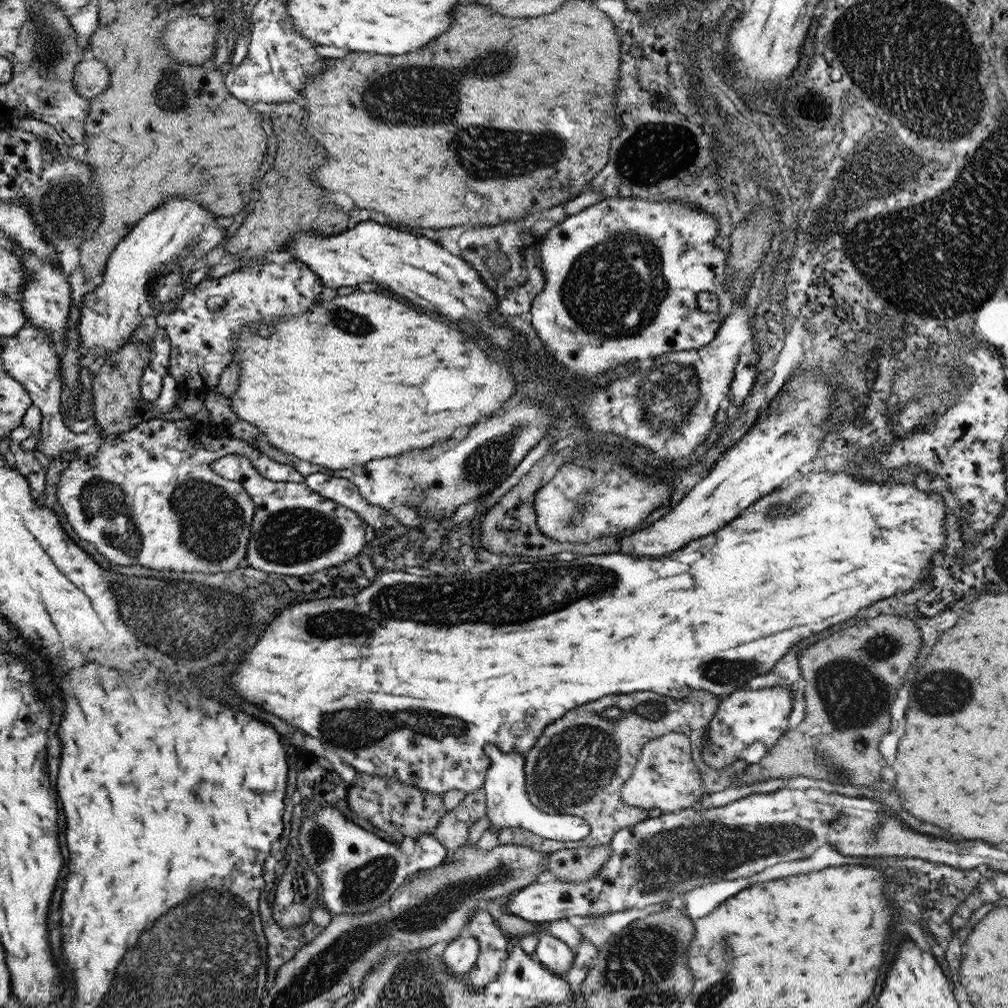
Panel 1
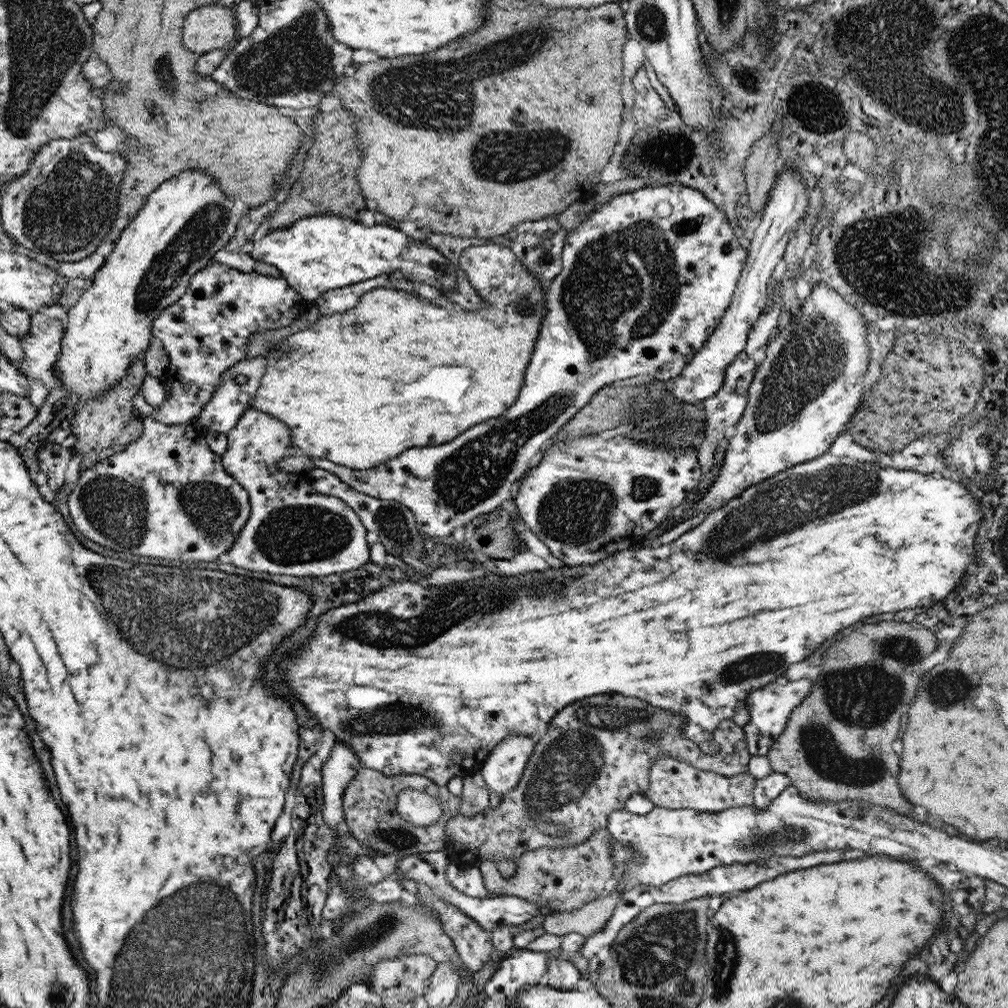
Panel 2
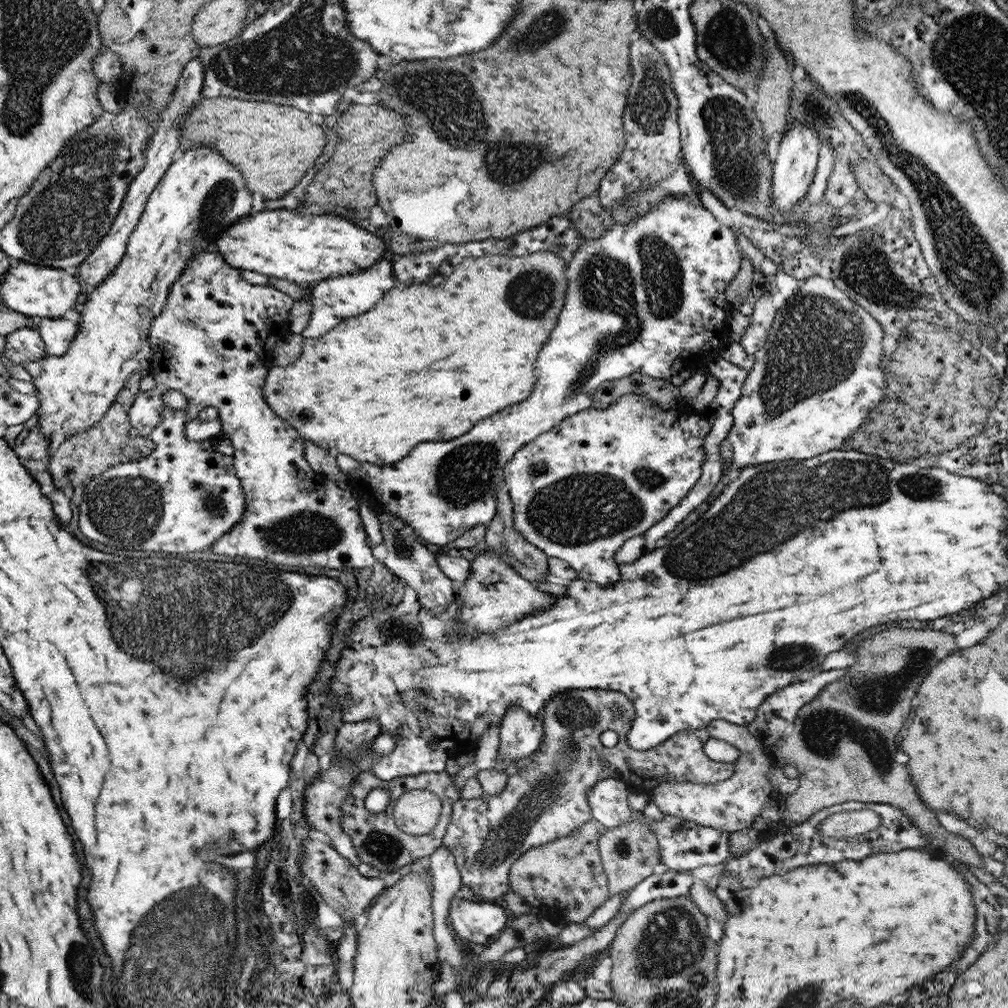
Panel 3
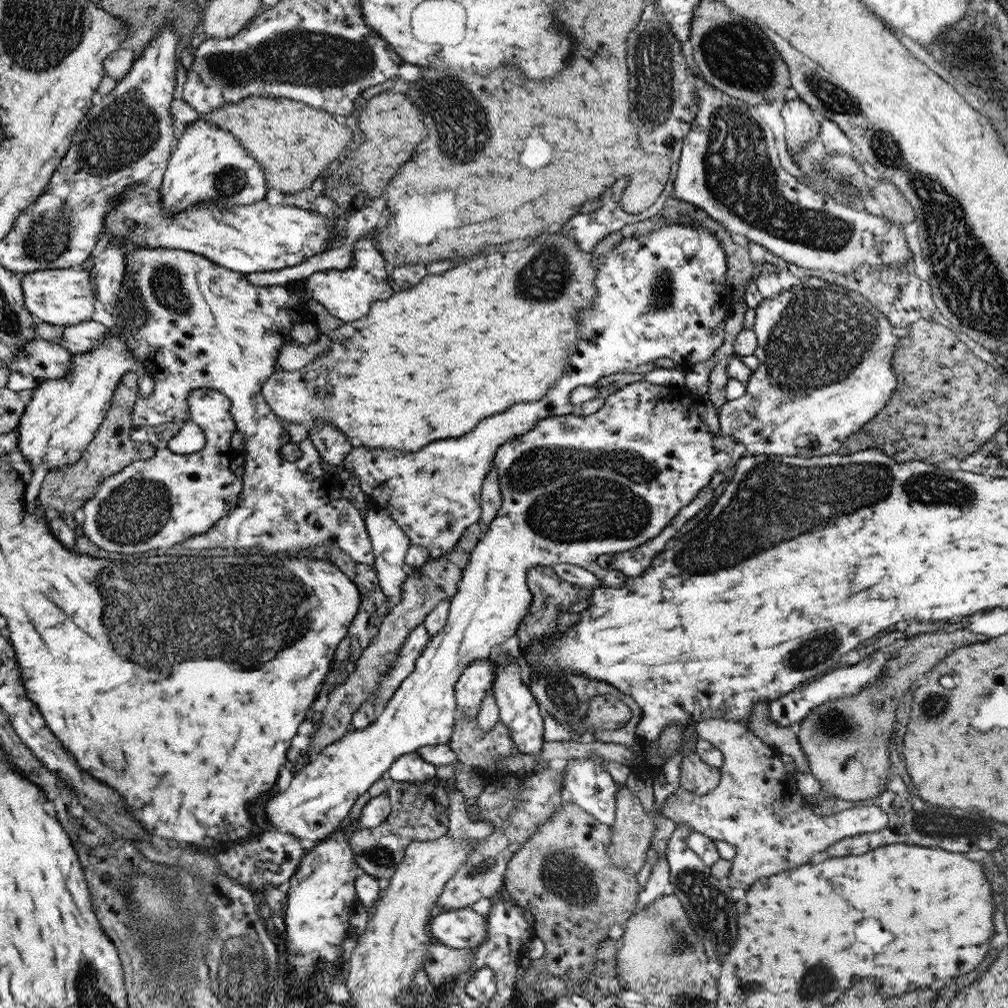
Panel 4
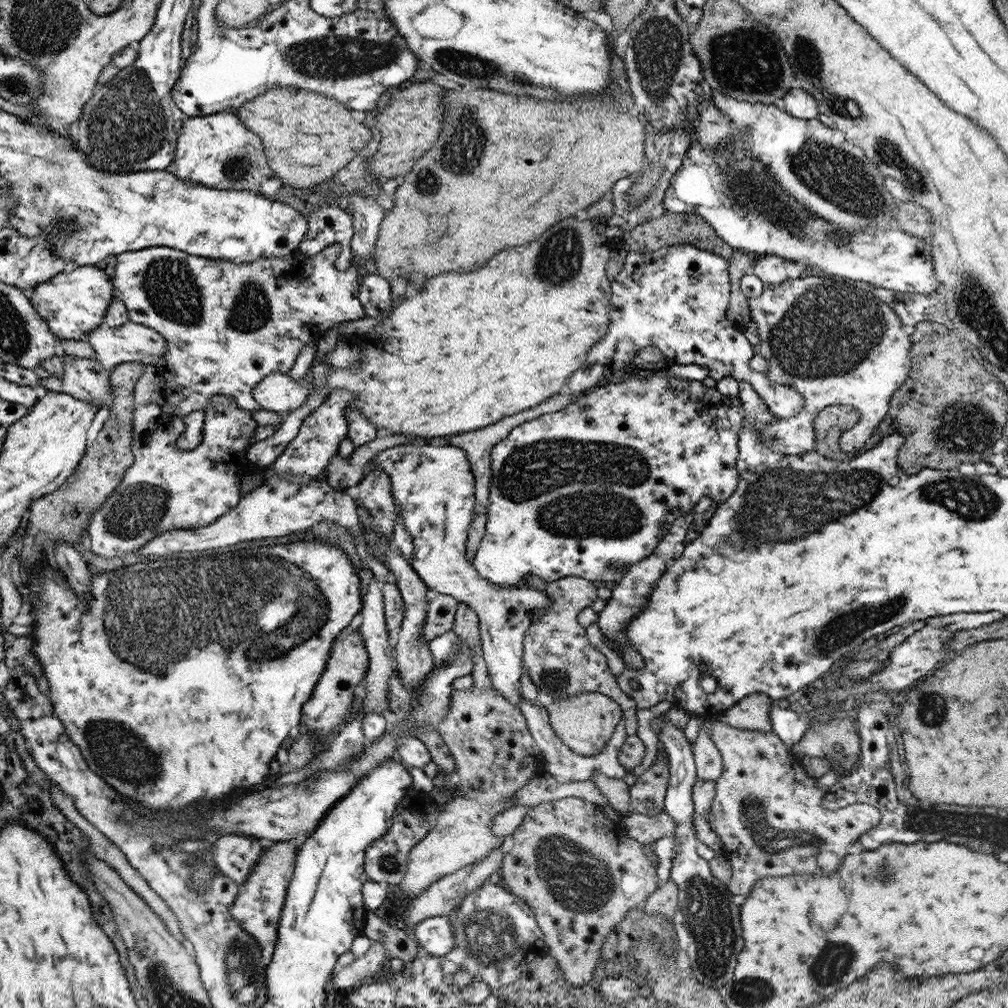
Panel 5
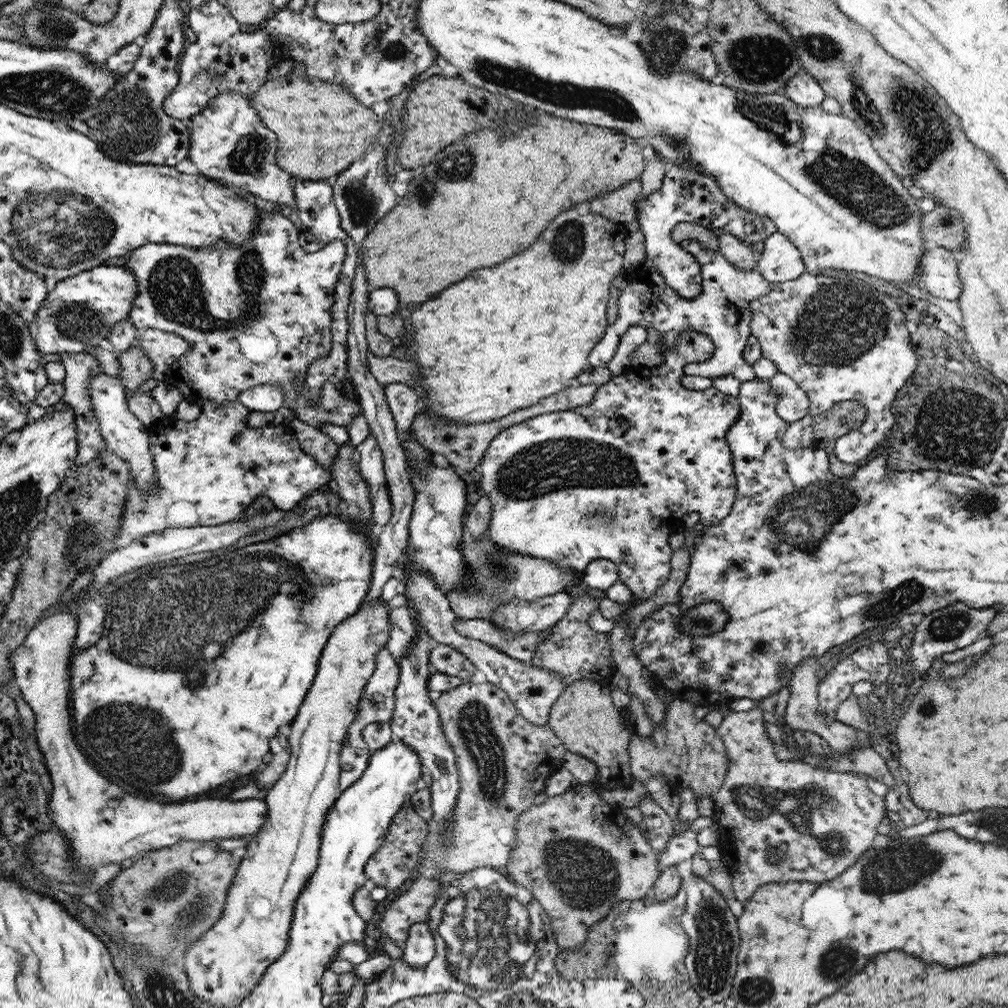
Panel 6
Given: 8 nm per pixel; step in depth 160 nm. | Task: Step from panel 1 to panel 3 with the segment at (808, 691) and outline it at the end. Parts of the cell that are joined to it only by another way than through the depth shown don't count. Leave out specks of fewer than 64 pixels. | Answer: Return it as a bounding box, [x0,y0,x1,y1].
[770,627,999,887]

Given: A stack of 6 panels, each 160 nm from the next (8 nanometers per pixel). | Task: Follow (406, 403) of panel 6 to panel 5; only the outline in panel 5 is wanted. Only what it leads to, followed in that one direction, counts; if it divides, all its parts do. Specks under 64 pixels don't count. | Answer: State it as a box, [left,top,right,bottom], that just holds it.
[363,443,549,708]

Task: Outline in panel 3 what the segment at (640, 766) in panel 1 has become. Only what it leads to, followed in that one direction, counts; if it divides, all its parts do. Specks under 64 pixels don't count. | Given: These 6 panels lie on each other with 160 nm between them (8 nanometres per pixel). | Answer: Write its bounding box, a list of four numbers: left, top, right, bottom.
[650,720,782,832]

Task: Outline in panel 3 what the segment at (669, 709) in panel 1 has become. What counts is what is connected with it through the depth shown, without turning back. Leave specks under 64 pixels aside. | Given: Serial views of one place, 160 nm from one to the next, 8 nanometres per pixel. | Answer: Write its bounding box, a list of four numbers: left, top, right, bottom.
[443,690,736,901]

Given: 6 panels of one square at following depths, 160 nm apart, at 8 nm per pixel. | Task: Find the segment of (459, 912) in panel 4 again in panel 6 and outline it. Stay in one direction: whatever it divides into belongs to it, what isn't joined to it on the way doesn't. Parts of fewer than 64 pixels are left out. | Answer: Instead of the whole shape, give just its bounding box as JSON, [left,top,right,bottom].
[401,921,434,968]

